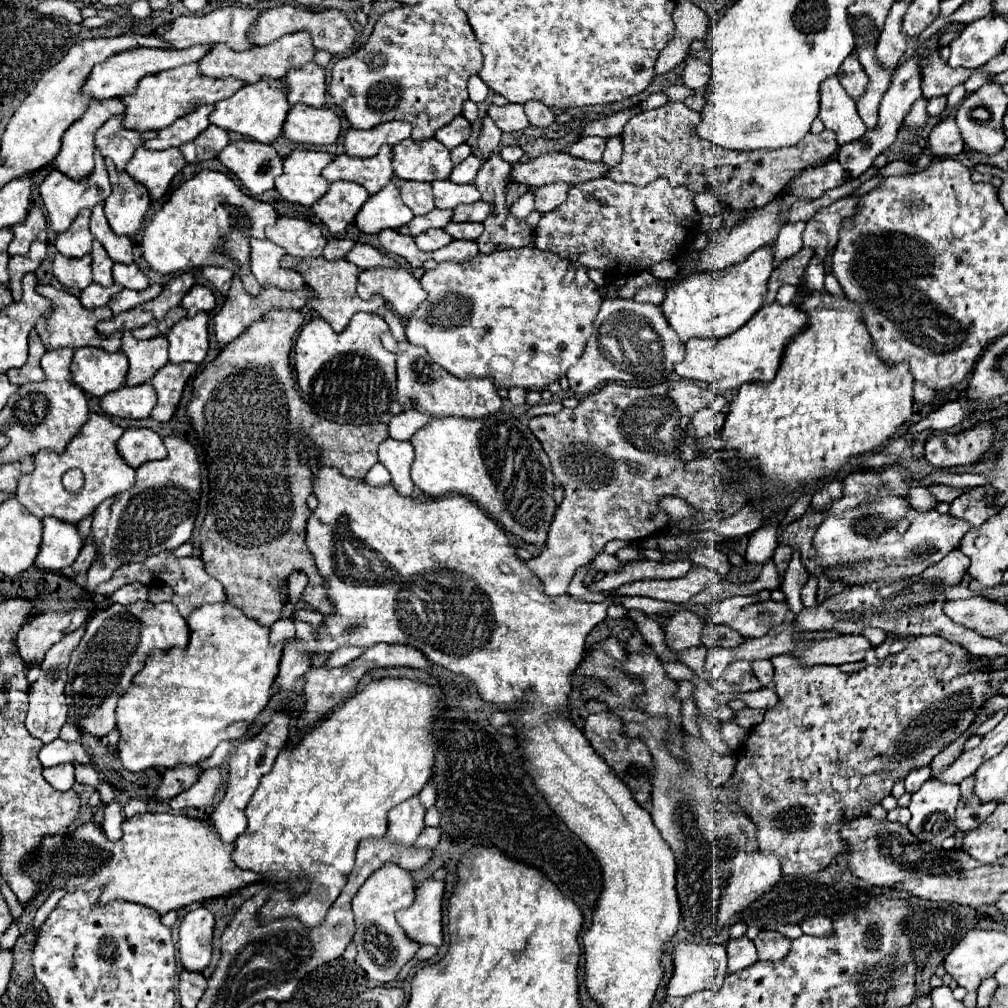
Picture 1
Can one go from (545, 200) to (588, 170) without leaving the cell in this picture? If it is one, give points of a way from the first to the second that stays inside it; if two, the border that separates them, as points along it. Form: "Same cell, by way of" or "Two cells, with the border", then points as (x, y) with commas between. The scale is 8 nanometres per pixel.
Two cells, with the border (535, 189), (541, 188), (542, 186), (547, 186), (551, 183), (559, 182), (570, 183), (573, 185)

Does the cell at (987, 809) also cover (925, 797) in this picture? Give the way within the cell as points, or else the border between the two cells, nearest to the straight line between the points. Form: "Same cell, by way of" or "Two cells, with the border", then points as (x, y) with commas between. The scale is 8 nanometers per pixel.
Two cells, with the border (959, 784), (961, 796), (955, 811), (955, 823), (957, 824), (959, 830)

